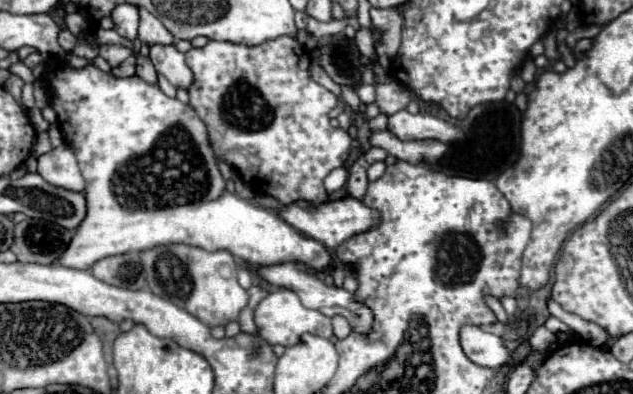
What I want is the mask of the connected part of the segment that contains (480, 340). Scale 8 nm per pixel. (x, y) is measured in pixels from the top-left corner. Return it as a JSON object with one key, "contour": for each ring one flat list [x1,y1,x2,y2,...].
{"contour":[[477,325,461,327,459,341,463,353,481,367,501,367,509,359,505,343,495,335,483,333]]}

